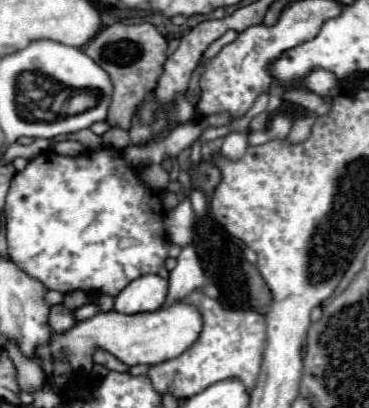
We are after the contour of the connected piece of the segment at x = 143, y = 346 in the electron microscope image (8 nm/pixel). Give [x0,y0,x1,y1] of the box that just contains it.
[38,300,202,374]

